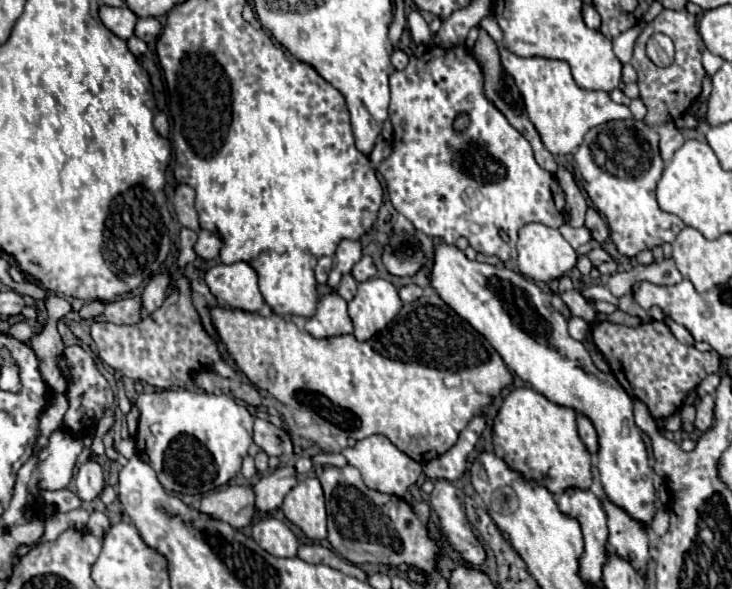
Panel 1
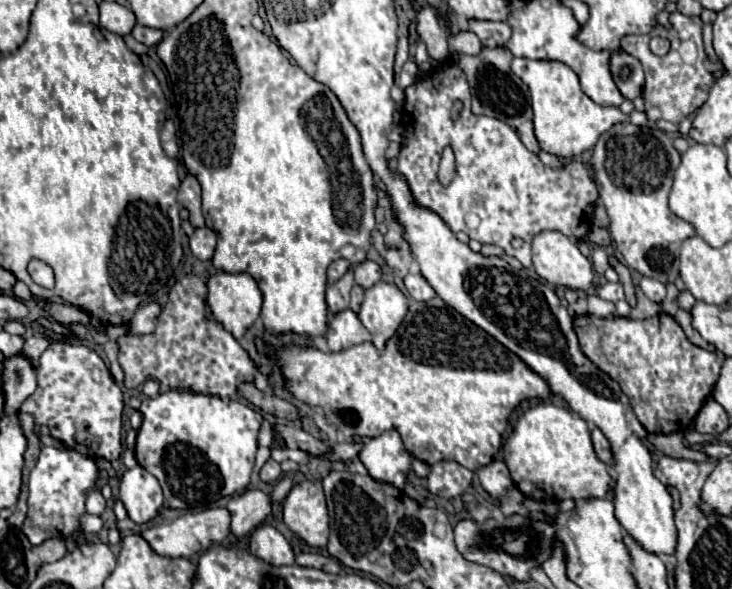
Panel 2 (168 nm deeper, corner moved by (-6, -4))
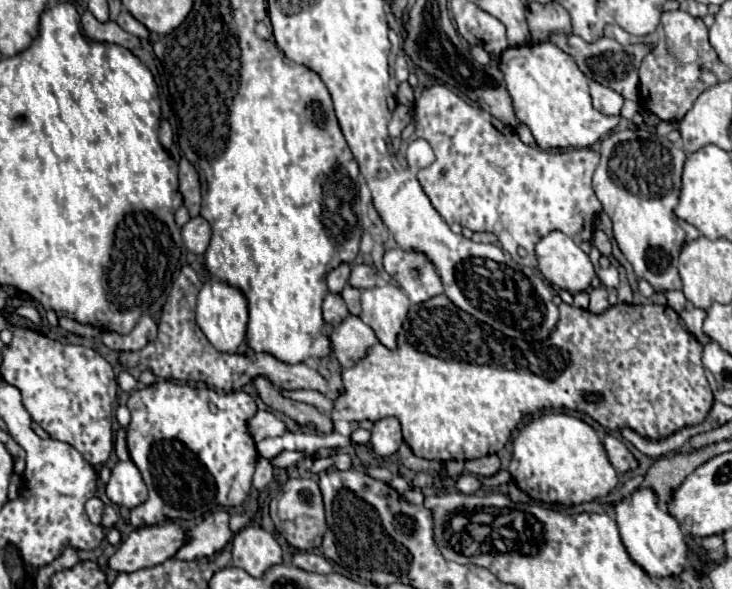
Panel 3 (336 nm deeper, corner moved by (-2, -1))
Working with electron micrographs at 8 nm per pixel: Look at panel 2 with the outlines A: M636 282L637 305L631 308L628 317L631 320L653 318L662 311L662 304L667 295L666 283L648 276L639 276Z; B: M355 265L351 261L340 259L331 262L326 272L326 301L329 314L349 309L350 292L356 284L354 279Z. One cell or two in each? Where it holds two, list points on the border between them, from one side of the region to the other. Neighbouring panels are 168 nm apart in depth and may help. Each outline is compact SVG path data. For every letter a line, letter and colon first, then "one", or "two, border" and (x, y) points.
A: two, border (636, 286), (648, 297), (661, 307)
B: two, border (352, 265), (337, 280), (327, 284)

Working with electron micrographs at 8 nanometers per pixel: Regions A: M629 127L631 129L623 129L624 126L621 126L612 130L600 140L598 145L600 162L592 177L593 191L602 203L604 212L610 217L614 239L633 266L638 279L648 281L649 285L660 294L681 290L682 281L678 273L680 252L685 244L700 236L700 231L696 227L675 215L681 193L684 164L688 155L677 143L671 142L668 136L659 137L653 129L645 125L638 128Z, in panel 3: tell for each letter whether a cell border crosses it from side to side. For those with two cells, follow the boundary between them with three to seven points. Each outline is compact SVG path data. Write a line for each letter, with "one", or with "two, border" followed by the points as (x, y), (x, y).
A: one

